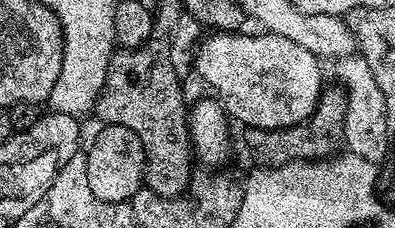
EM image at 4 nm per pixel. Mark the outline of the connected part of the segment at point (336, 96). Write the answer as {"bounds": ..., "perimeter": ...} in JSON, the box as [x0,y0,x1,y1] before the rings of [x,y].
{"bounds":[244,88,346,169],"perimeter":[[[325,88],[320,94],[316,109],[303,125],[292,125],[288,129],[245,128],[244,145],[257,166],[265,169],[279,169],[291,163],[316,163],[328,159],[341,148],[346,119],[346,95],[343,89]]]}

